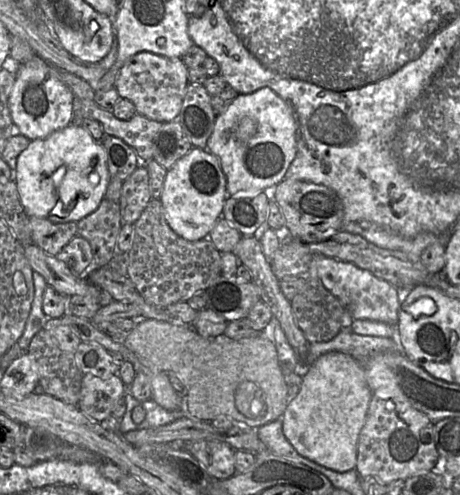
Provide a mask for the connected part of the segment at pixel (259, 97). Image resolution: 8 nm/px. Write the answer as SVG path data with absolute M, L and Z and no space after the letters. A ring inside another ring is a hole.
M268 87L250 94L238 94L229 107L217 115L206 149L219 160L226 177L227 195L263 192L271 186L277 186L285 178L296 157L297 140L293 112L288 103ZM245 116L255 120L256 133L247 142L238 142L235 125Z

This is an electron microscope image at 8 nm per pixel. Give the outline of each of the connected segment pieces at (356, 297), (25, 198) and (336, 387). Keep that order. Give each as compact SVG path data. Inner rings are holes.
M314 254L308 274L315 274L323 286L337 297L354 320L373 320L397 326L402 292L385 280L350 262Z
M70 124L61 130L55 131L45 138L32 140L28 147L18 156L16 170L14 173L14 180L17 185L19 197L28 216L45 218L54 223L78 222L94 212L99 207L105 195L110 179L111 177L107 167L107 156L103 145L94 140L89 132L86 131L82 126L76 126L73 124Z
M327 352L310 364L303 376L301 390L289 401L281 417L283 433L301 456L337 472L353 470L357 463L359 436L365 424L372 394L361 363L344 352Z

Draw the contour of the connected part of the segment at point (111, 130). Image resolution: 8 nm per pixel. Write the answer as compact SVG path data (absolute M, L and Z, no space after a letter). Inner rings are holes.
M75 96L74 111L80 111L85 118L98 121L105 135L123 140L136 152L141 162L153 159L154 138L163 123L139 113L129 120L120 120L112 111L99 107L94 100L79 99Z

